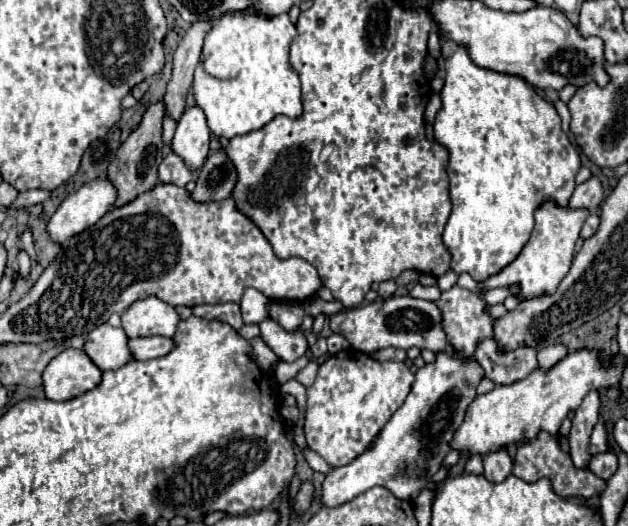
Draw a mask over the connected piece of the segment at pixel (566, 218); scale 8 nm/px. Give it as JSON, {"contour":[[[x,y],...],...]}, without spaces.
{"contour":[[[546,201],[538,207],[536,211],[536,225],[532,231],[532,237],[520,251],[520,255],[502,271],[496,275],[490,275],[488,279],[480,281],[478,287],[482,289],[494,289],[494,287],[510,287],[510,285],[520,285],[522,295],[526,299],[540,297],[544,293],[552,293],[560,279],[570,271],[572,257],[574,257],[574,245],[580,237],[580,229],[584,219],[588,217],[588,209],[570,209],[570,207],[560,207],[554,201]]]}

